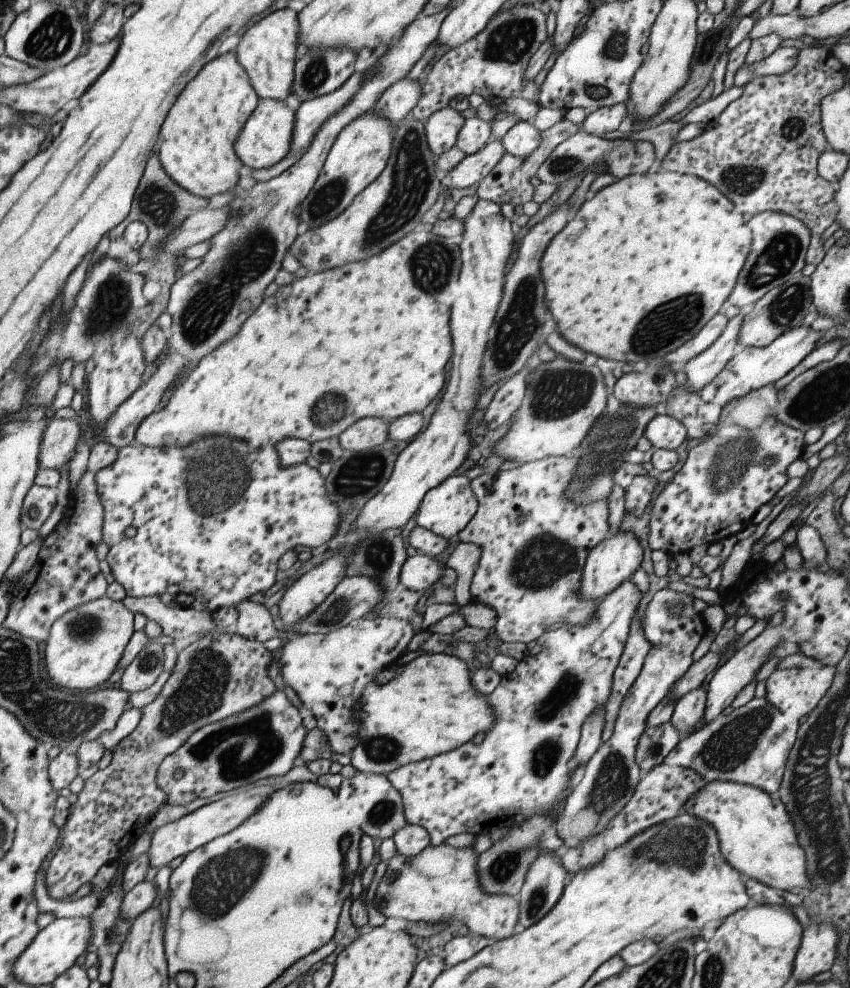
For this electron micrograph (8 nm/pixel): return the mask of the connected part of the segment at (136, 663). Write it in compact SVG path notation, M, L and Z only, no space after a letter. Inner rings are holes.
M146 643L123 670L119 689L135 693L147 689L162 672L164 654L159 643Z

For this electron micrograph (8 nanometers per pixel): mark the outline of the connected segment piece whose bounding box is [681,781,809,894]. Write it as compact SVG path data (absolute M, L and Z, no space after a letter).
M714 781L693 794L681 812L704 821L715 832L720 856L738 874L782 891L802 894L803 889L809 888L803 850L796 844L795 832L778 799L773 800L750 785Z

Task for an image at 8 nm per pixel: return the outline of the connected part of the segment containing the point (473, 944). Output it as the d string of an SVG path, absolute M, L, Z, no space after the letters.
M470 933L466 936L457 936L449 940L441 953L442 962L445 968L453 967L459 962L464 962L482 950L485 946L491 945L492 939L476 936Z

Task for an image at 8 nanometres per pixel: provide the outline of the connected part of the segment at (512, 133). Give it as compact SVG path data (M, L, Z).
M519 121L499 140L502 148L509 155L525 159L539 145L540 132L534 128L533 124Z

